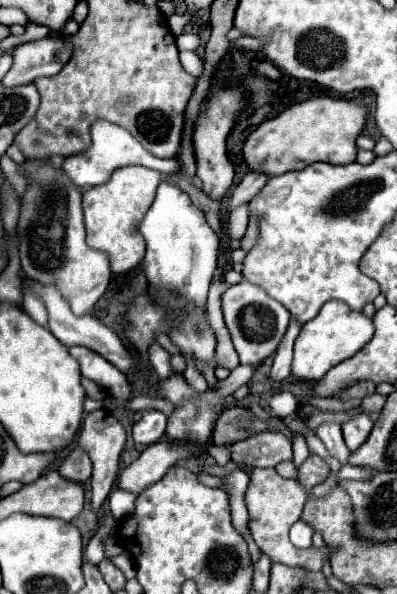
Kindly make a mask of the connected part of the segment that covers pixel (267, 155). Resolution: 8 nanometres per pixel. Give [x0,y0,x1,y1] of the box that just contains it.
[243,97,369,175]

